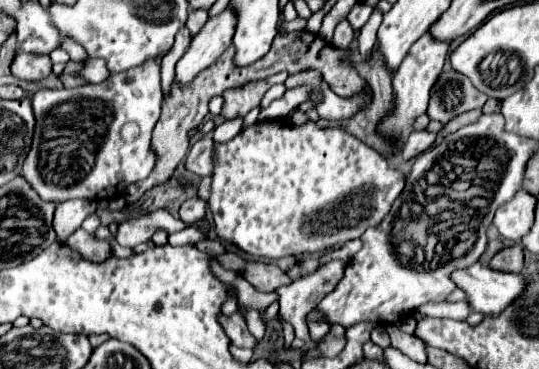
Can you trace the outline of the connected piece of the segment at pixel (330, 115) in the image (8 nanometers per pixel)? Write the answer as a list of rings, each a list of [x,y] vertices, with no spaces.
[[[325,81],[319,87],[321,87],[323,99],[317,105],[317,111],[319,111],[319,117],[323,117],[323,119],[349,119],[359,109],[363,109],[371,103],[371,99],[365,95],[357,95],[353,99],[343,99],[343,97],[335,95]]]

